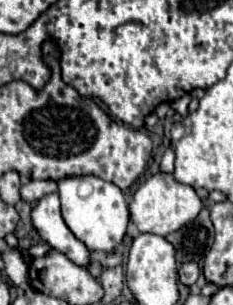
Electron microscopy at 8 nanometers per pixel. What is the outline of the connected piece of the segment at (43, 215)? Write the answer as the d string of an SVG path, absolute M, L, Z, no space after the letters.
M50 193L42 197L34 211L32 211L32 223L38 229L40 237L60 253L64 253L72 263L80 267L90 265L90 249L74 237L74 233L66 227L62 215L60 215L60 199L58 193Z

